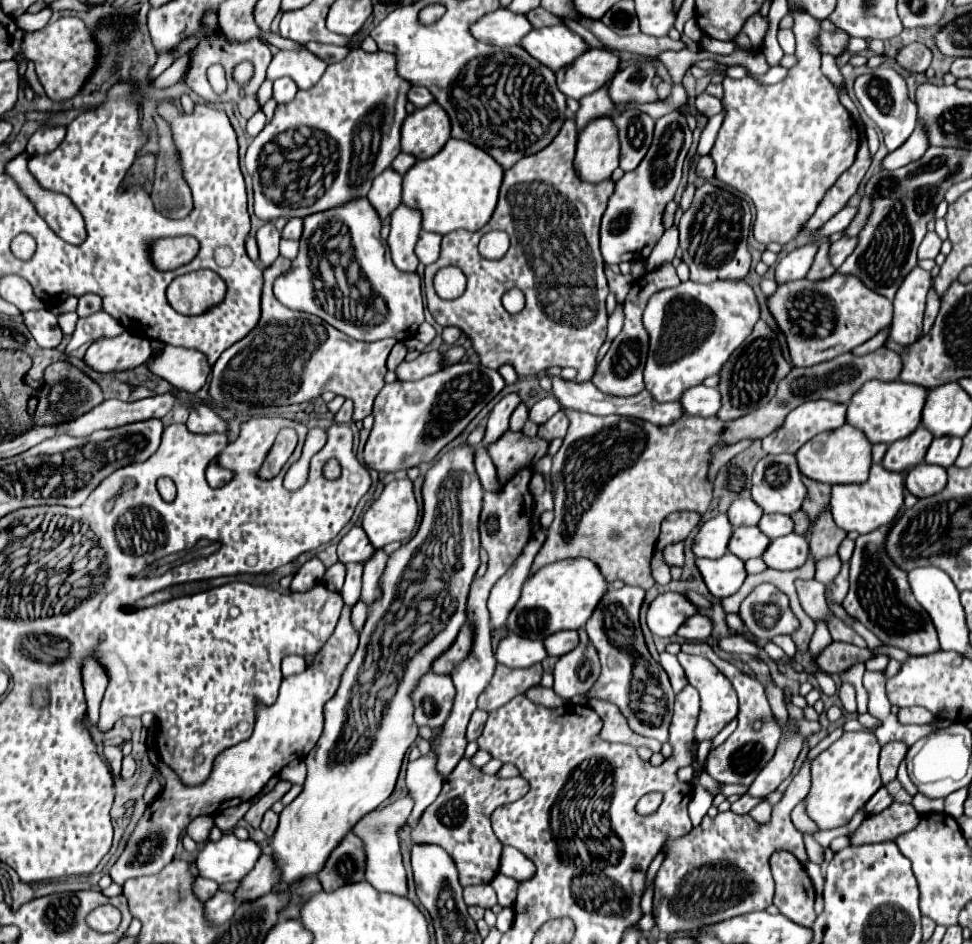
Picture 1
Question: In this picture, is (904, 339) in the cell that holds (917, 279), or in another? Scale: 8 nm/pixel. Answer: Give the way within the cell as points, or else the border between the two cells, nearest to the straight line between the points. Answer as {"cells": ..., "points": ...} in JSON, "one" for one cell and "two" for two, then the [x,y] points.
{"cells":"one","points":[[906,300]]}

